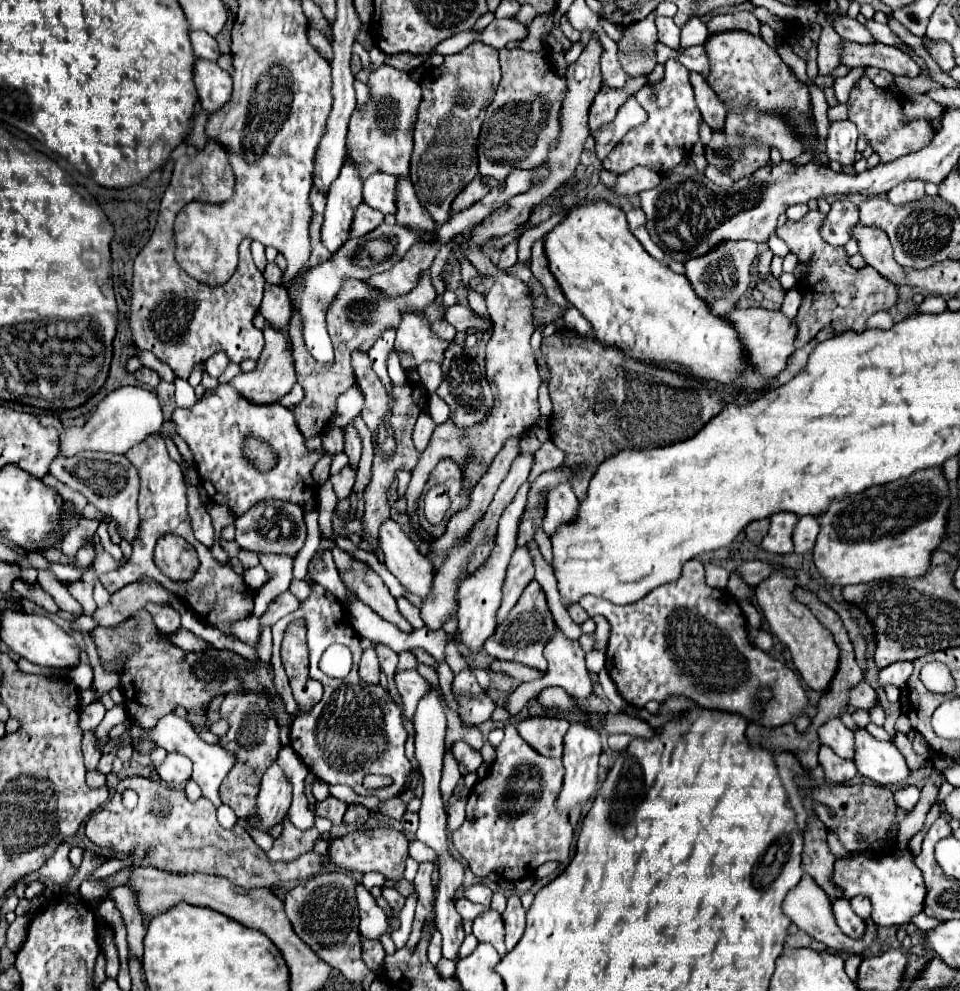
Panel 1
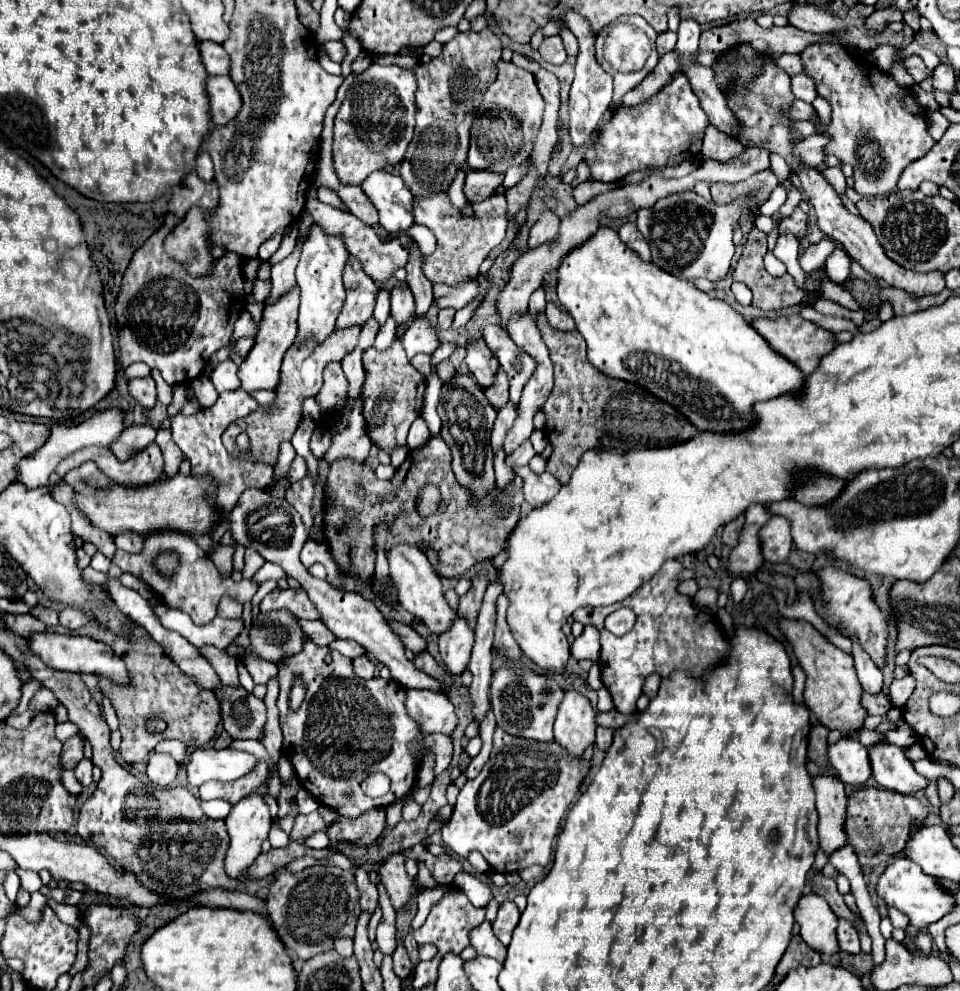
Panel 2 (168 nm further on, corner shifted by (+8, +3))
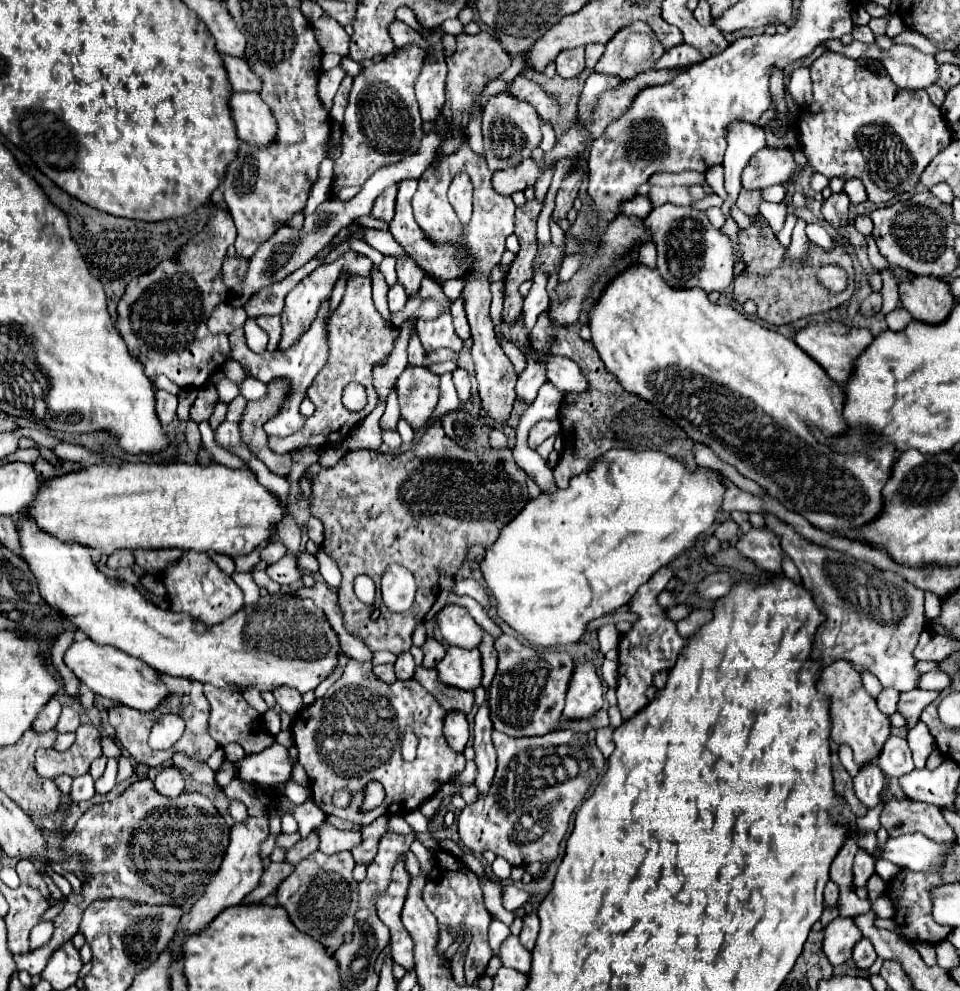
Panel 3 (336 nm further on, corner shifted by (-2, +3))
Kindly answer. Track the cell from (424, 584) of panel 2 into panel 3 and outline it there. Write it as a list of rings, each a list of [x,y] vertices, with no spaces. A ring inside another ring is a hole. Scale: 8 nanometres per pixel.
[[[446,606],[438,612],[438,626],[442,630],[444,640],[450,646],[458,648],[478,648],[482,638],[482,628],[474,622],[474,618],[468,614],[462,606]]]

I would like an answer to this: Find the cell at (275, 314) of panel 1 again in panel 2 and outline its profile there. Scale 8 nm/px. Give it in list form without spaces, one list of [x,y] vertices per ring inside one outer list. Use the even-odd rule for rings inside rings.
[[[309,229],[304,233],[300,243],[288,258],[284,258],[280,264],[272,266],[272,292],[270,292],[270,296],[266,298],[266,304],[276,302],[278,298],[282,298],[286,292],[290,292],[290,290],[296,286],[294,270],[296,270],[296,264],[298,264],[300,260],[301,246],[306,236],[308,236],[308,232]]]

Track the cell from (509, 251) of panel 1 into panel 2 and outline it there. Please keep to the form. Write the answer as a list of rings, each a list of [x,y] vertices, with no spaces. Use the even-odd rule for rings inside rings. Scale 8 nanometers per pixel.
[[[478,280],[462,282],[460,286],[446,286],[446,284],[434,284],[434,298],[440,304],[440,308],[452,306],[456,310],[464,308],[478,296]]]

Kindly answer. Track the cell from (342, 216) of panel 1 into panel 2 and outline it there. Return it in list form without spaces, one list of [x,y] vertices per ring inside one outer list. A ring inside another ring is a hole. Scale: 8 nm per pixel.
[[[316,222],[310,226],[310,232],[302,244],[302,256],[296,268],[296,284],[300,288],[300,316],[298,316],[298,336],[300,340],[322,342],[326,334],[334,330],[334,322],[342,310],[346,292],[342,284],[342,270],[350,252],[342,238],[326,234]]]

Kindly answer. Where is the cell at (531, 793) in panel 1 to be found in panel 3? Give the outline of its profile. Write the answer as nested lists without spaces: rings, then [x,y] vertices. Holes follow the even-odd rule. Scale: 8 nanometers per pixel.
[[[494,730],[492,742],[498,754],[498,770],[488,796],[478,798],[476,804],[466,804],[466,808],[462,810],[458,818],[460,840],[472,852],[492,850],[496,856],[502,856],[512,866],[526,866],[530,862],[552,862],[568,830],[572,812],[584,800],[592,780],[598,778],[606,768],[606,758],[600,754],[596,744],[590,742],[586,732],[572,730],[556,730],[552,734],[536,738],[510,738]]]

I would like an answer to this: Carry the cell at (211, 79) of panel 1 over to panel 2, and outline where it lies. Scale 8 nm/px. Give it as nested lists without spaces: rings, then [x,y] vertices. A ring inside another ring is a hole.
[[[208,76],[206,92],[210,98],[210,118],[214,124],[226,124],[238,114],[242,100],[230,76]]]

